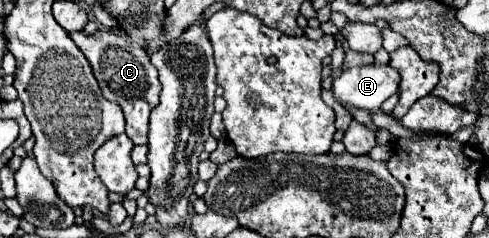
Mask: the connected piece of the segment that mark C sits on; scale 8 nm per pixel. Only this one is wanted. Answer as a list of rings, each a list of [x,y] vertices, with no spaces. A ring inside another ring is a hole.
[[[98,28],[90,36],[84,34],[84,30],[76,30],[70,34],[70,38],[88,58],[104,98],[110,102],[116,102],[124,110],[126,136],[134,144],[146,144],[148,142],[148,116],[150,116],[152,108],[158,104],[158,94],[160,94],[158,74],[156,74],[156,68],[152,66],[148,54],[142,50],[140,44],[132,42],[128,36],[114,34],[108,28]]]

